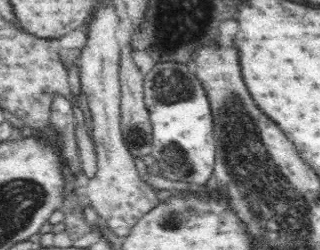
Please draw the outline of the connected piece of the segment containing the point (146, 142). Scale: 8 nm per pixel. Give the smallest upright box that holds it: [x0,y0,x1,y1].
[120,43,153,156]

